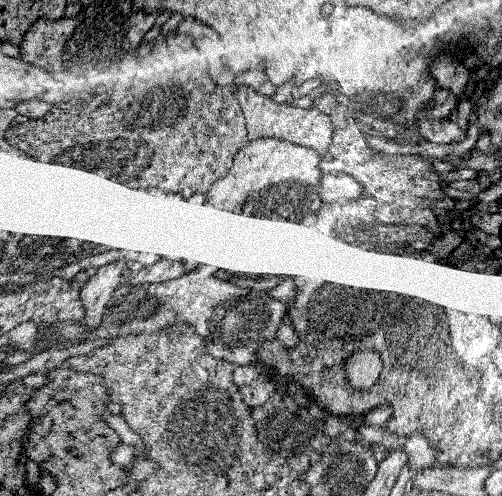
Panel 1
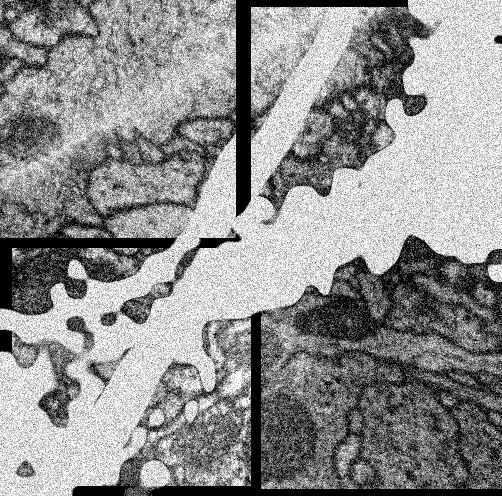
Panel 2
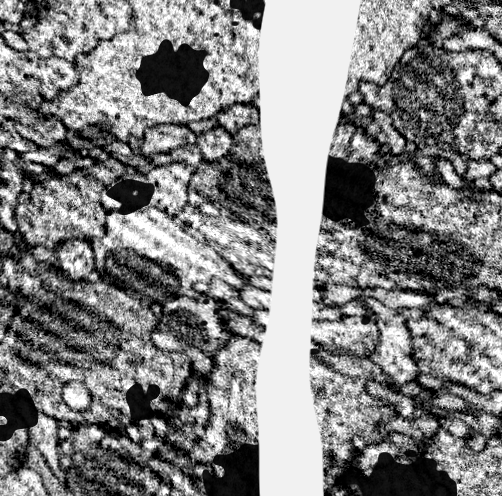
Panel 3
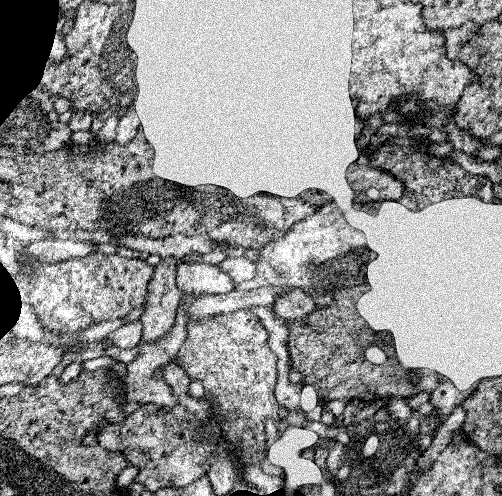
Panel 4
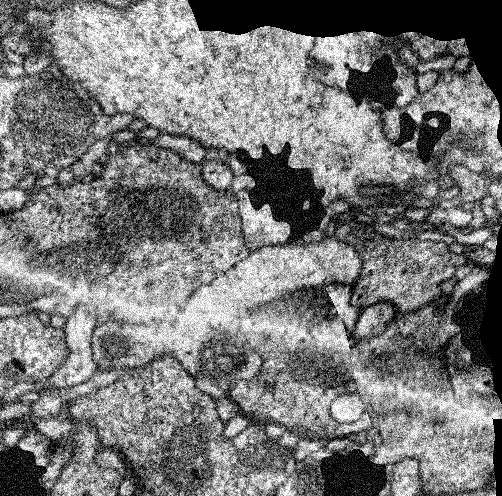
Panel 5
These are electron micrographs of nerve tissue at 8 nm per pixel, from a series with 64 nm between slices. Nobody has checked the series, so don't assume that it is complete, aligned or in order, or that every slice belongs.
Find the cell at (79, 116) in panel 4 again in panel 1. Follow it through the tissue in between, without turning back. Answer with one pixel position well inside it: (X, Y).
(33, 110)

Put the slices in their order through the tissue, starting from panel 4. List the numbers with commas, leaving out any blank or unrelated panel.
4, 3, 5, 1, 2

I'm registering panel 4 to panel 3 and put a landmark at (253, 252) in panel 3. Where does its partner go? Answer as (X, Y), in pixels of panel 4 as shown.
(242, 221)

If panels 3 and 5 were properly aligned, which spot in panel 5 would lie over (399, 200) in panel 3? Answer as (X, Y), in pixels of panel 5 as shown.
(77, 220)

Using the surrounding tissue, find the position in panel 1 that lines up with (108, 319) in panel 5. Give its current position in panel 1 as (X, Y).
(128, 282)

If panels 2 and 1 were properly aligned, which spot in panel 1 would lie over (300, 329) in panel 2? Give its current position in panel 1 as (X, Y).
(190, 310)

